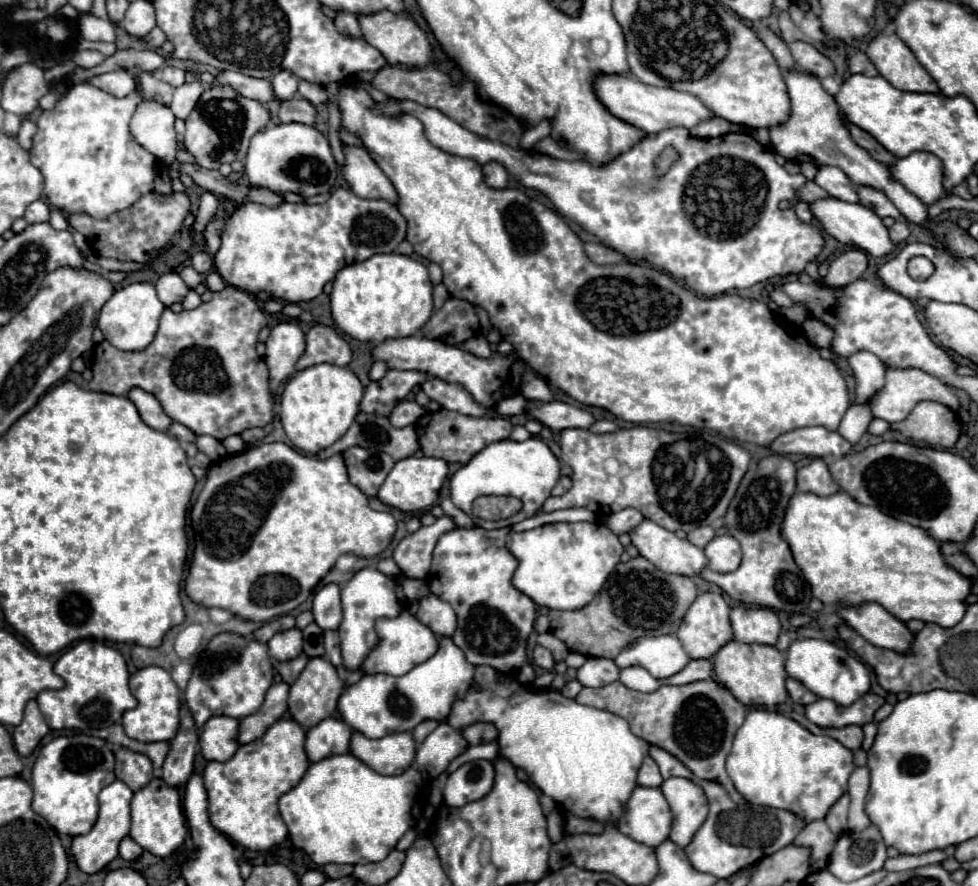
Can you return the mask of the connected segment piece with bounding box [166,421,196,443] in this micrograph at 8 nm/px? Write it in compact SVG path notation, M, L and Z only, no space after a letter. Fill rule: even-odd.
M176 421L168 427L166 433L172 435L172 437L176 437L176 439L180 439L180 441L184 441L184 443L188 443L188 441L196 441L196 435L194 435L186 425L176 423Z

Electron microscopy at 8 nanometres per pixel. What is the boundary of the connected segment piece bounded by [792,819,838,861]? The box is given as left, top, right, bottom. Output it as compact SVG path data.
M822 819L822 821L812 821L812 823L808 823L808 825L796 835L796 839L794 839L792 843L798 845L798 847L808 847L808 849L812 849L812 859L814 859L814 861L826 861L828 855L832 853L834 845L836 845L836 841L838 841L838 835L834 835L834 833L828 829L826 821Z

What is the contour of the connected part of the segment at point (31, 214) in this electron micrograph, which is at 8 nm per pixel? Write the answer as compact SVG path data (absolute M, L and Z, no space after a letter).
M38 199L38 201L34 201L34 203L28 205L24 219L28 223L44 223L44 221L50 219L50 207L42 199Z

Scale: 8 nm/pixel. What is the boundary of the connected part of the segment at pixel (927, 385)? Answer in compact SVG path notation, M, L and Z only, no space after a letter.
M886 369L886 385L884 385L882 391L878 391L874 395L874 399L870 401L870 409L872 409L874 417L884 419L888 423L896 423L896 421L906 419L910 409L918 401L924 401L924 399L938 401L938 403L946 405L948 409L954 409L954 413L960 409L960 401L954 395L954 391L950 387L946 387L940 379L928 375L928 373L920 371L920 369Z

